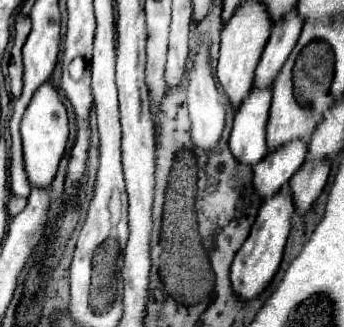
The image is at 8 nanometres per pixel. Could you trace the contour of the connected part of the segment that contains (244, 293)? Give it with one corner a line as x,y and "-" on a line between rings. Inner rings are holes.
284,187
278,195
270,197
270,201
262,203
256,223
254,223
254,229
252,229
250,237
246,239
246,243
242,245
242,249
236,253
232,267
230,267
232,291
236,297
240,297
240,301
250,301
250,299
258,297
270,285
272,277
276,275
280,259
282,259
284,243
288,239
292,213
294,213
294,203
288,193
288,187

